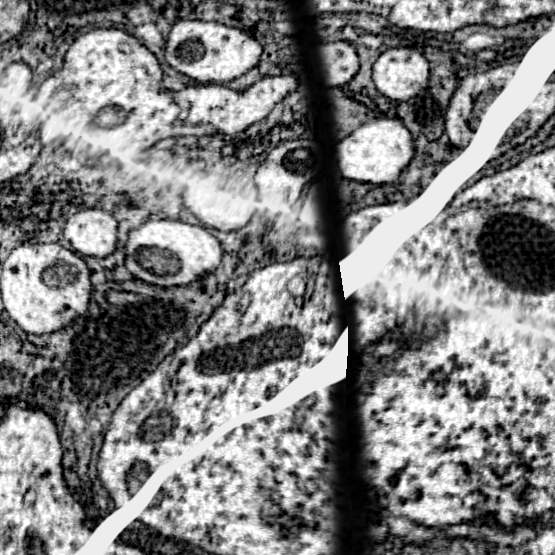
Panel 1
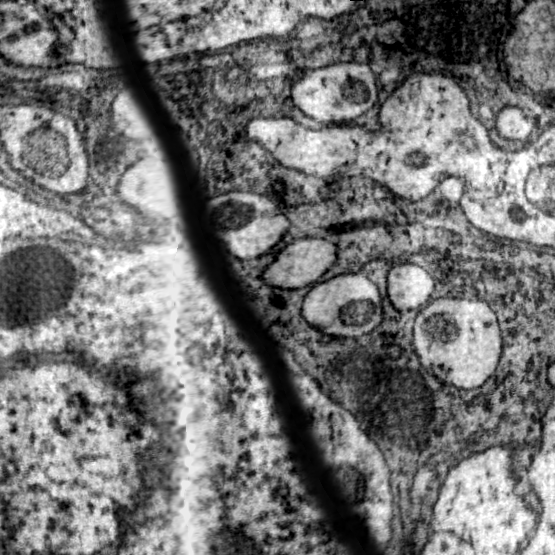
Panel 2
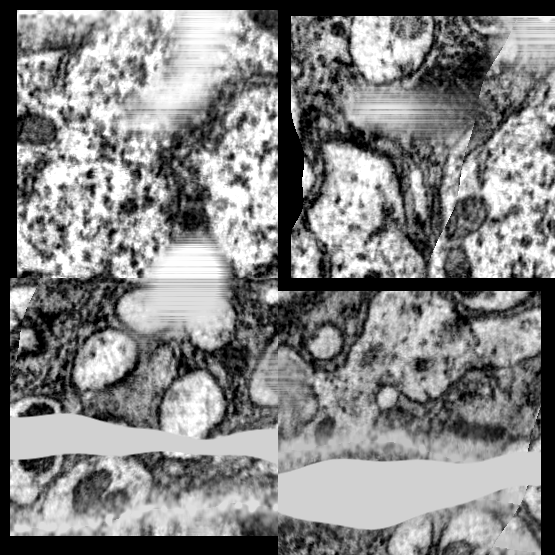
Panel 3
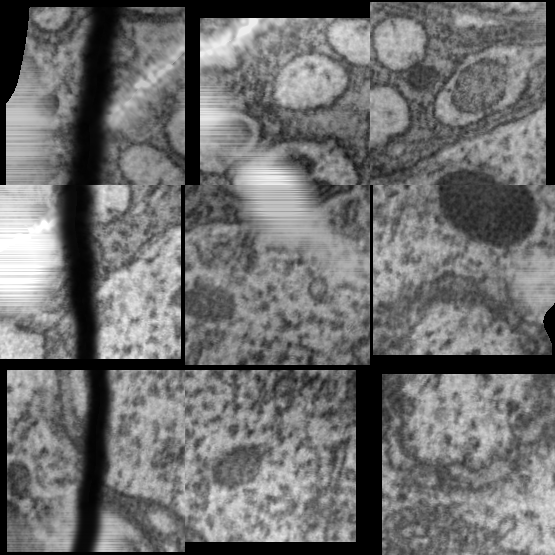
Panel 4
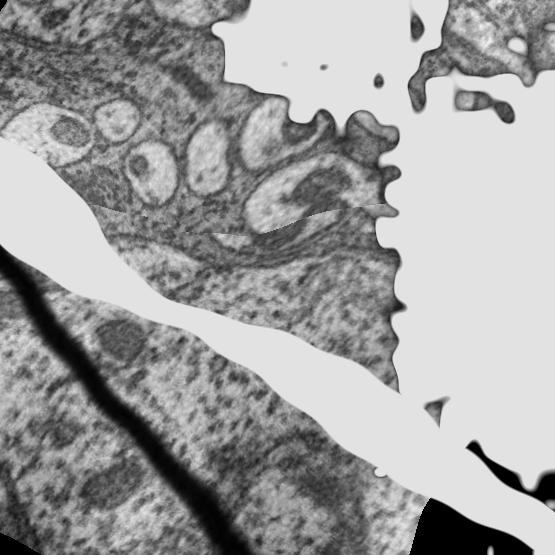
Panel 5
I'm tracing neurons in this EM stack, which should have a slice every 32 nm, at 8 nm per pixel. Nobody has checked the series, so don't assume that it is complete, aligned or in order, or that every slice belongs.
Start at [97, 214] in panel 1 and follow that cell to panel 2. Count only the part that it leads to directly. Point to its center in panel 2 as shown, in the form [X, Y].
[410, 287]

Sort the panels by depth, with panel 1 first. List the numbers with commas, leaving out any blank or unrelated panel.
1, 2, 3, 4, 5

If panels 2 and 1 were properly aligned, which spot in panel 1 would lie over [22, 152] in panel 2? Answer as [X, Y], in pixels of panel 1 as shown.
[532, 124]

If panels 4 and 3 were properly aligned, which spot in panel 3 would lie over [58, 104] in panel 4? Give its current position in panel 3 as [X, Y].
[335, 425]

